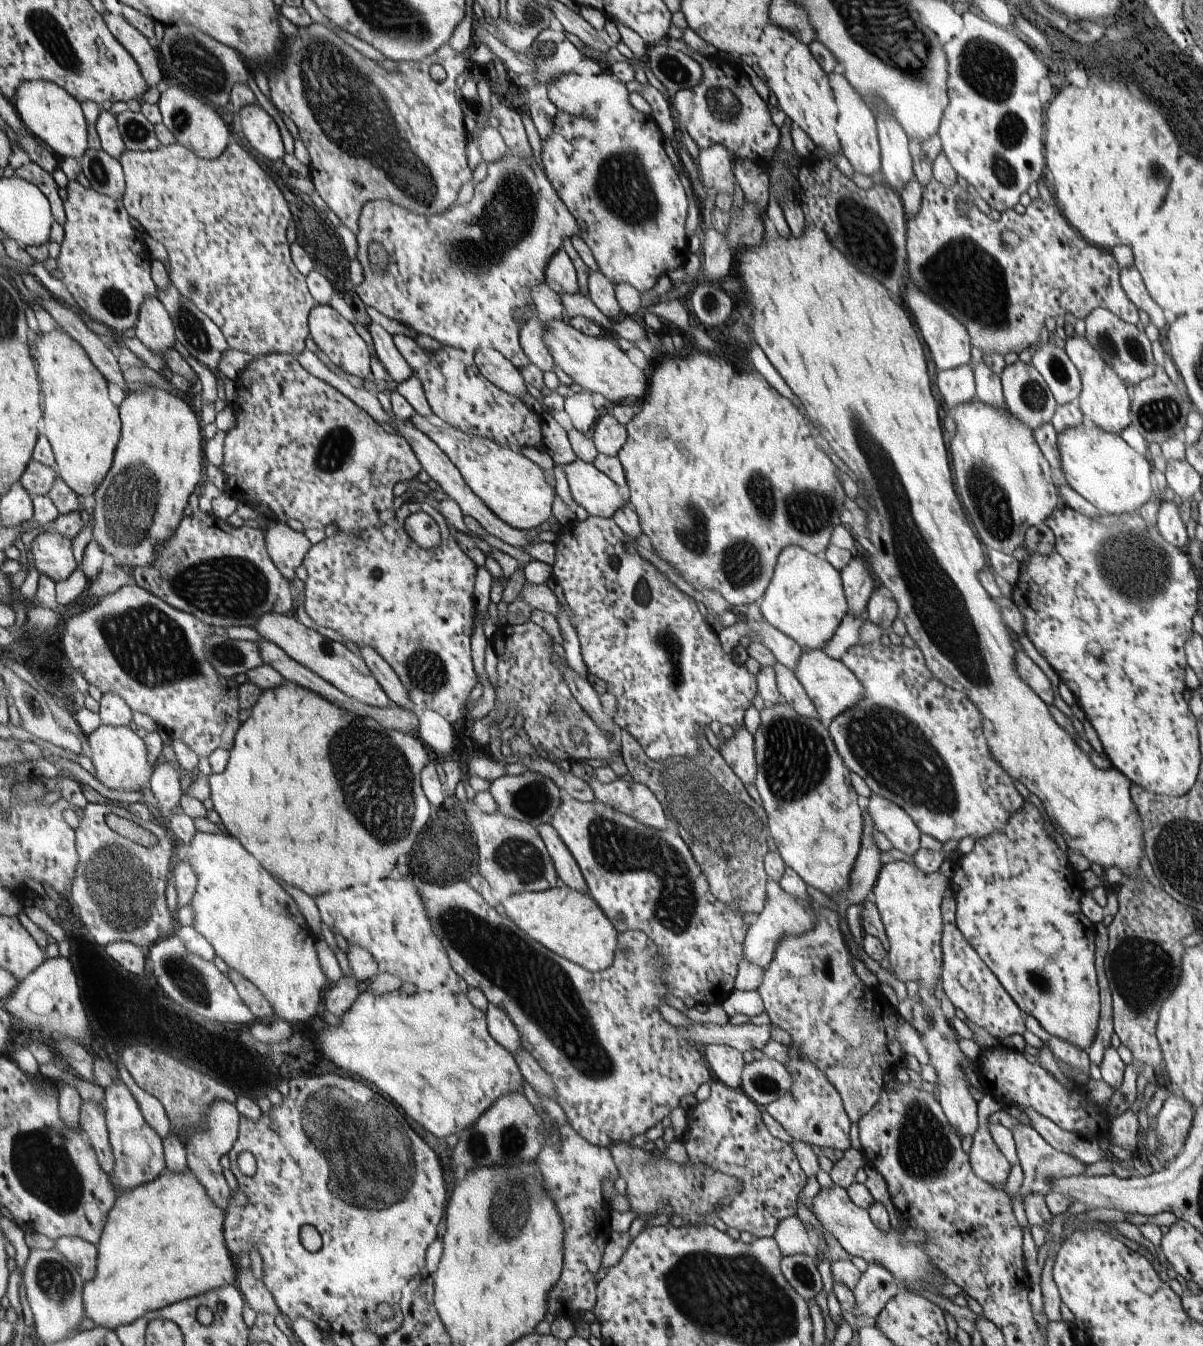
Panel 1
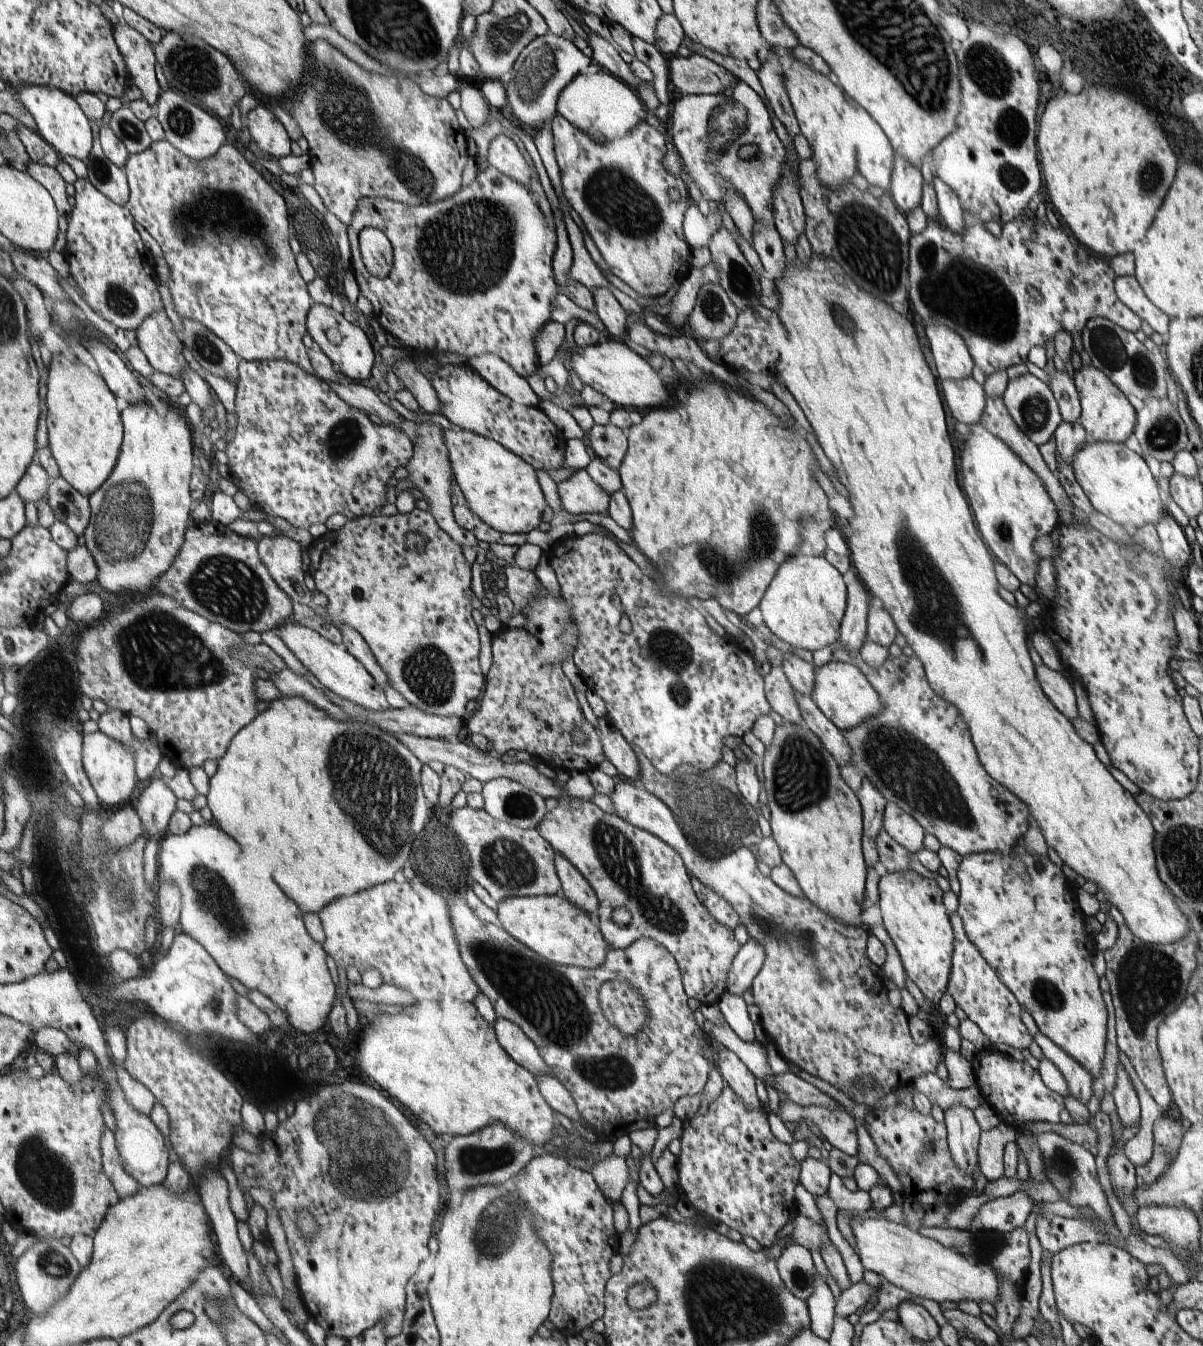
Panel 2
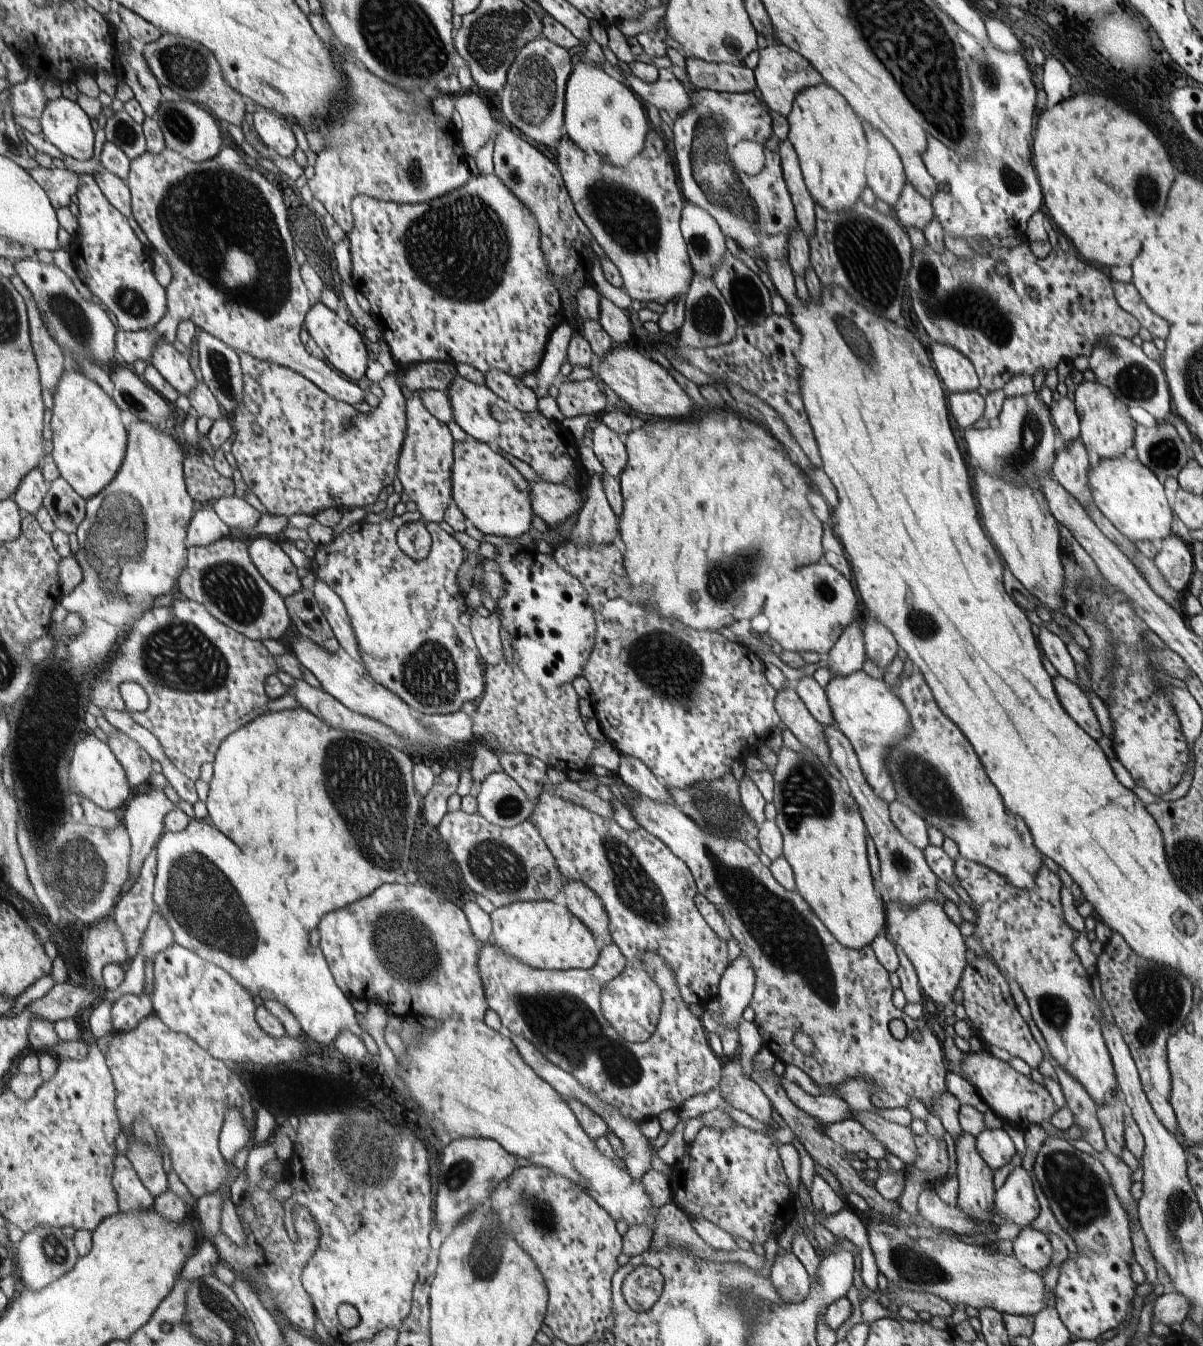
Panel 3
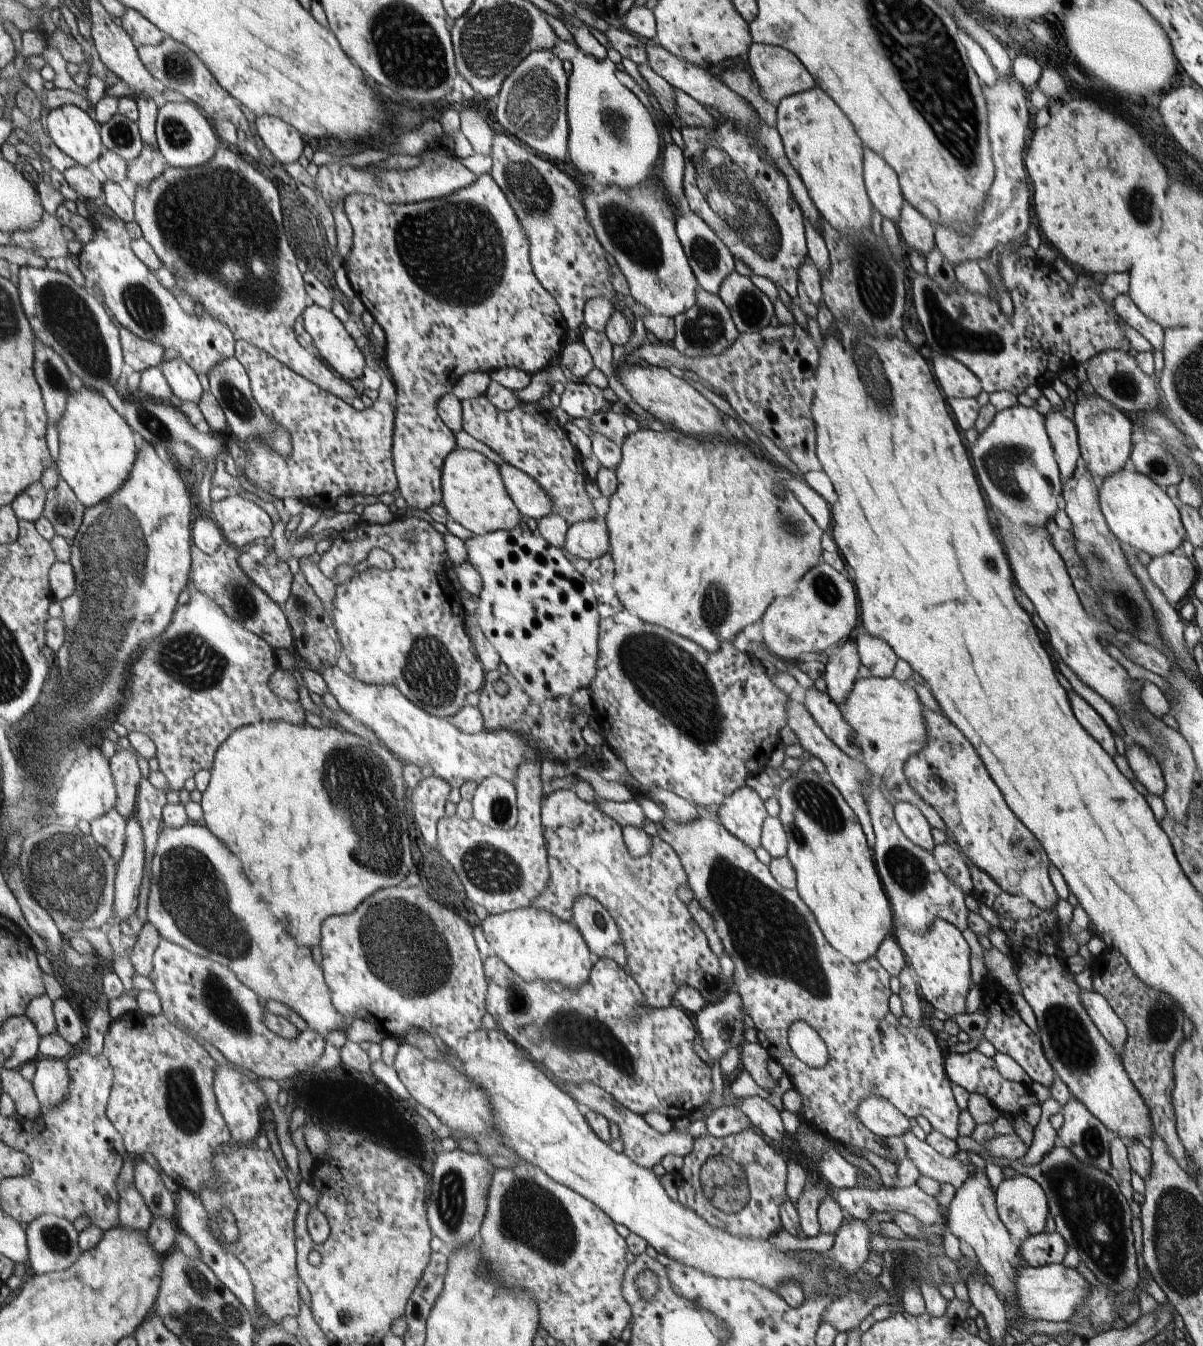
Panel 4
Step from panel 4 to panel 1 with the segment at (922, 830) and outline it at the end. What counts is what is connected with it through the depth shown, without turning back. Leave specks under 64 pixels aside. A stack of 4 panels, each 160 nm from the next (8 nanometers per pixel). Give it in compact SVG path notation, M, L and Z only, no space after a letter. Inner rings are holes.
M872 793L866 810L875 830L880 831L898 850L914 856L921 847L921 832L903 808L895 802Z

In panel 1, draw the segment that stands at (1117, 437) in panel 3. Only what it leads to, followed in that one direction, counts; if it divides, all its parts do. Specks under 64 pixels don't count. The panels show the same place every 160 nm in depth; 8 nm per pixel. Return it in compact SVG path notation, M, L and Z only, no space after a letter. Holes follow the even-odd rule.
M1067 336L1065 351L1081 376L1081 393L1077 402L1084 417L1106 432L1120 434L1131 423L1131 400L1126 383L1103 361L1102 355L1087 341L1086 336Z

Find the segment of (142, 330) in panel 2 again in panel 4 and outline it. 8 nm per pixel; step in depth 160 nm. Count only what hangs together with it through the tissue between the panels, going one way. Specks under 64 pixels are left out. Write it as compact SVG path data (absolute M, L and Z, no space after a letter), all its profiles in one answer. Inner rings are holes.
M182 358L164 361L161 366L161 371L166 377L173 394L186 403L185 409L189 405L196 405L200 402L203 396L202 386L198 382L197 371L193 367L184 362Z

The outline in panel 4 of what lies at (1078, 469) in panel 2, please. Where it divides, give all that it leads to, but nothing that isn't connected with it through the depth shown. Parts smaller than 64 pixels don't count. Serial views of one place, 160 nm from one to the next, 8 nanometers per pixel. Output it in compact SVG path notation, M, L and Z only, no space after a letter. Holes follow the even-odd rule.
M1130 468L1120 469L1103 478L1099 488L1099 505L1108 528L1119 541L1144 550L1152 558L1181 551L1186 529L1176 503L1159 484L1145 474Z

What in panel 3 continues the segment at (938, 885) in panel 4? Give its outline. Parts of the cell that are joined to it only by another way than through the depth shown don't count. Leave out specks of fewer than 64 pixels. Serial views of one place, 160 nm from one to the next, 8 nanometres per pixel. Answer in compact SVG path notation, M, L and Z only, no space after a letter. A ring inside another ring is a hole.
M833 726L824 728L826 742L830 746L831 762L838 767L838 770L846 779L850 788L850 794L856 800L857 808L865 823L867 833L872 836L876 851L879 857L881 875L880 879L892 902L902 902L906 906L918 906L922 902L938 902L944 908L946 898L938 889L938 876L930 870L930 866L924 858L924 852L917 848L902 836L902 832L894 826L890 817L889 803L882 800L882 796L872 790L872 786L866 782L866 776L862 772L854 748L844 734Z

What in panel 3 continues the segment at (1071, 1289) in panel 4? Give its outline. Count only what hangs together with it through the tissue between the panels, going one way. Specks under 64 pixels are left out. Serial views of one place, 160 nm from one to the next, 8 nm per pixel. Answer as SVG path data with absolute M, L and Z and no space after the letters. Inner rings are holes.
M873 1220L868 1224L868 1239L878 1271L892 1282L896 1288L911 1292L926 1292L956 1305L980 1308L994 1308L998 1312L1010 1315L1036 1316L1048 1304L1056 1306L1055 1290L1048 1290L1044 1286L1044 1273L1033 1272L1022 1266L1014 1255L986 1252L983 1246L970 1246L956 1237L942 1237L934 1239L910 1238L904 1229L893 1223L887 1224Z

